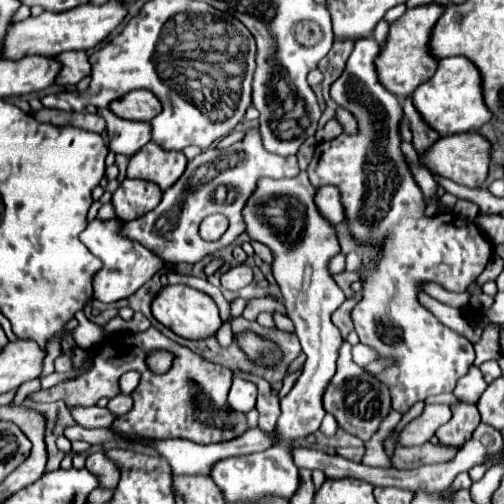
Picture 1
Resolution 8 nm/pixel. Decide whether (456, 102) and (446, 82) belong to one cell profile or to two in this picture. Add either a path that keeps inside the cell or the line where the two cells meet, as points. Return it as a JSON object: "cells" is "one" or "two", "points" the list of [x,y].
{"cells":"one","points":[[454,92]]}

